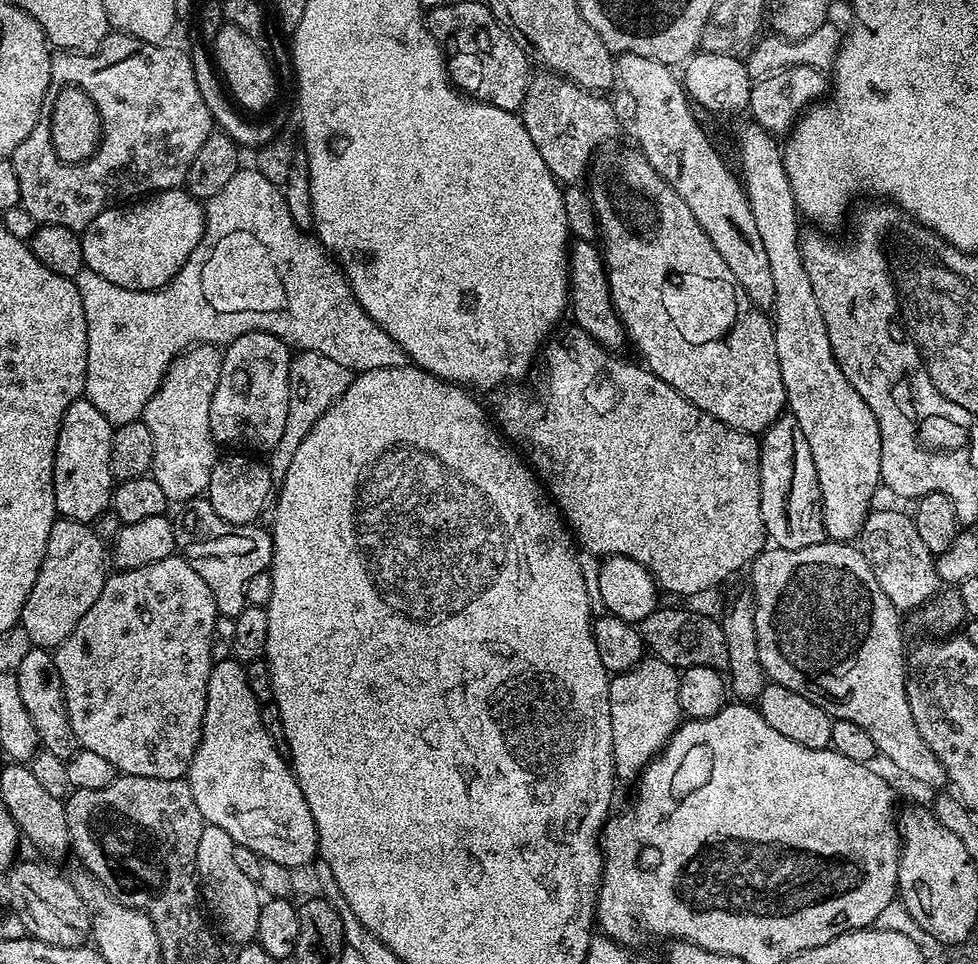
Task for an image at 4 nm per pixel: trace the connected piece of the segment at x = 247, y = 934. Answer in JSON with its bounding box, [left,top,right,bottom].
[196,823,262,946]

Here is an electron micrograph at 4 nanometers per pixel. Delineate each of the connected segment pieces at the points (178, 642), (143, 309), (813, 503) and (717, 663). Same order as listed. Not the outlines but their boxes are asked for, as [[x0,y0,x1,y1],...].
[[54,554,218,780],[74,166,409,426],[759,414,826,550],[638,607,727,670]]

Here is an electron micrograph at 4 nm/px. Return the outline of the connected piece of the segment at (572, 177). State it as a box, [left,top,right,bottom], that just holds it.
[522,71,620,185]

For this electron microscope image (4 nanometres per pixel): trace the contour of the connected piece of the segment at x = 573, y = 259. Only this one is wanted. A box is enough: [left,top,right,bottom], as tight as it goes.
[568,240,626,354]

